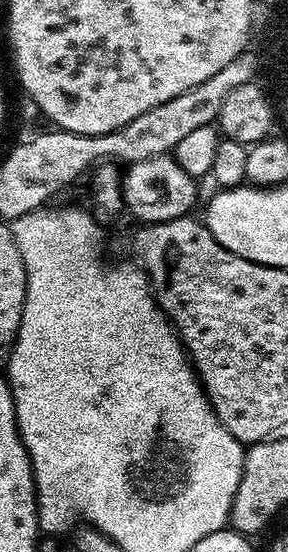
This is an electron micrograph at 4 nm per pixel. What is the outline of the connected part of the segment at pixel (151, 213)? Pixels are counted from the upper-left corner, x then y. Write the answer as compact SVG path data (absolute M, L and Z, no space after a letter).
M161 153L152 159L142 159L140 163L125 166L122 173L122 203L127 214L131 213L138 223L159 225L162 221L171 221L185 217L194 204L200 201L200 185L174 156Z

